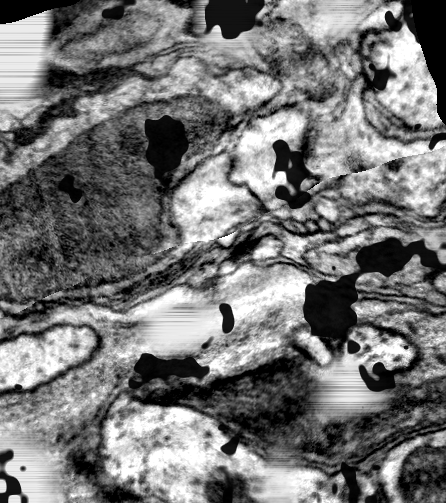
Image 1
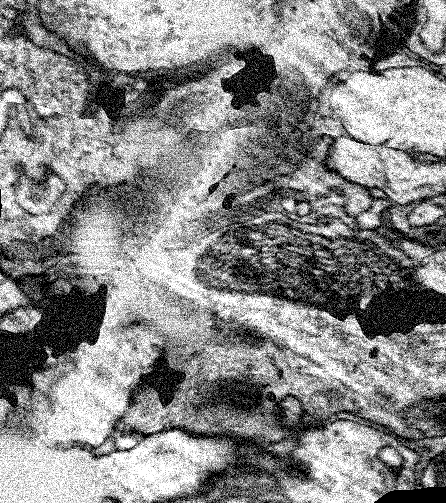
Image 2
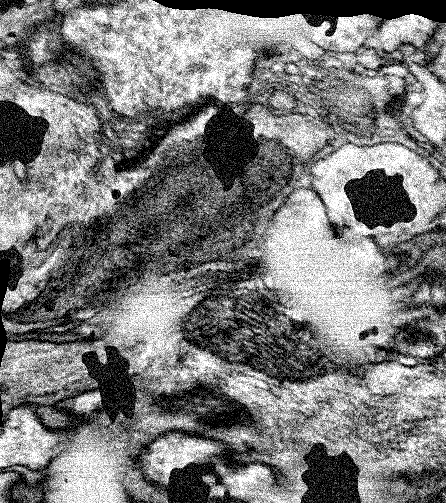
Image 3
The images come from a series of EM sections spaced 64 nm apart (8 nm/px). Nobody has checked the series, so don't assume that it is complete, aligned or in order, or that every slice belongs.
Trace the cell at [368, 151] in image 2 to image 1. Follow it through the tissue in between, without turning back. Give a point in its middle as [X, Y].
[207, 208]

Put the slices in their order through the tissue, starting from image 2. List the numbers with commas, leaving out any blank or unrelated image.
2, 3, 1

